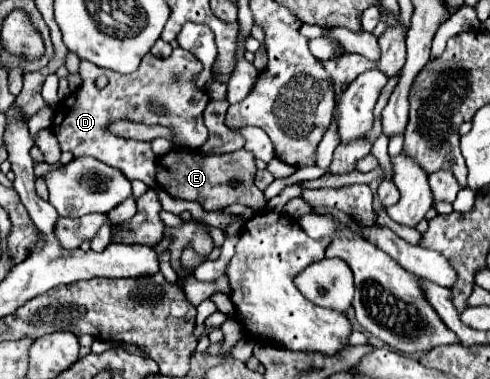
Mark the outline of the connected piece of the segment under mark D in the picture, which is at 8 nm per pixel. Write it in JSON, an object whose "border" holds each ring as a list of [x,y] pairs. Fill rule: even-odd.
{"border":[[[174,48],[172,56],[166,60],[158,60],[152,54],[146,54],[140,62],[140,68],[130,76],[102,70],[90,62],[80,62],[78,74],[82,76],[82,86],[60,102],[55,110],[53,130],[55,129],[61,151],[71,152],[74,157],[94,156],[104,164],[122,170],[130,180],[142,180],[149,187],[157,186],[156,161],[153,159],[151,144],[114,137],[108,132],[108,124],[120,118],[144,124],[160,124],[172,130],[174,142],[188,148],[200,148],[208,140],[208,128],[204,126],[202,114],[206,104],[210,102],[204,90],[194,90],[192,76],[200,70],[200,60],[182,48]],[[100,74],[106,74],[110,80],[102,90],[94,84],[96,76]],[[150,100],[164,104],[166,114],[154,114],[150,110]]]}

